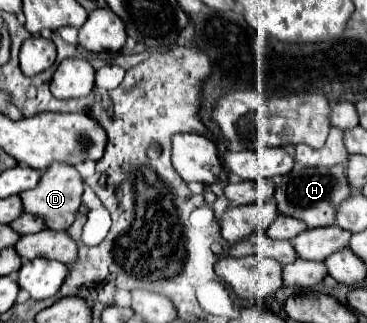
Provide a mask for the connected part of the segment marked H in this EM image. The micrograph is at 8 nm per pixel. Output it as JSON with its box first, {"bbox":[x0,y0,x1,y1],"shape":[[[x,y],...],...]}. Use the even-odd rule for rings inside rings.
{"bbox":[275,165,351,227],"shape":[[[343,165],[333,167],[295,167],[291,173],[283,175],[277,189],[275,189],[275,201],[277,209],[283,215],[301,219],[307,227],[325,227],[333,225],[335,219],[335,207],[351,193],[349,185],[345,183]],[[339,191],[339,197],[337,197]]]}

